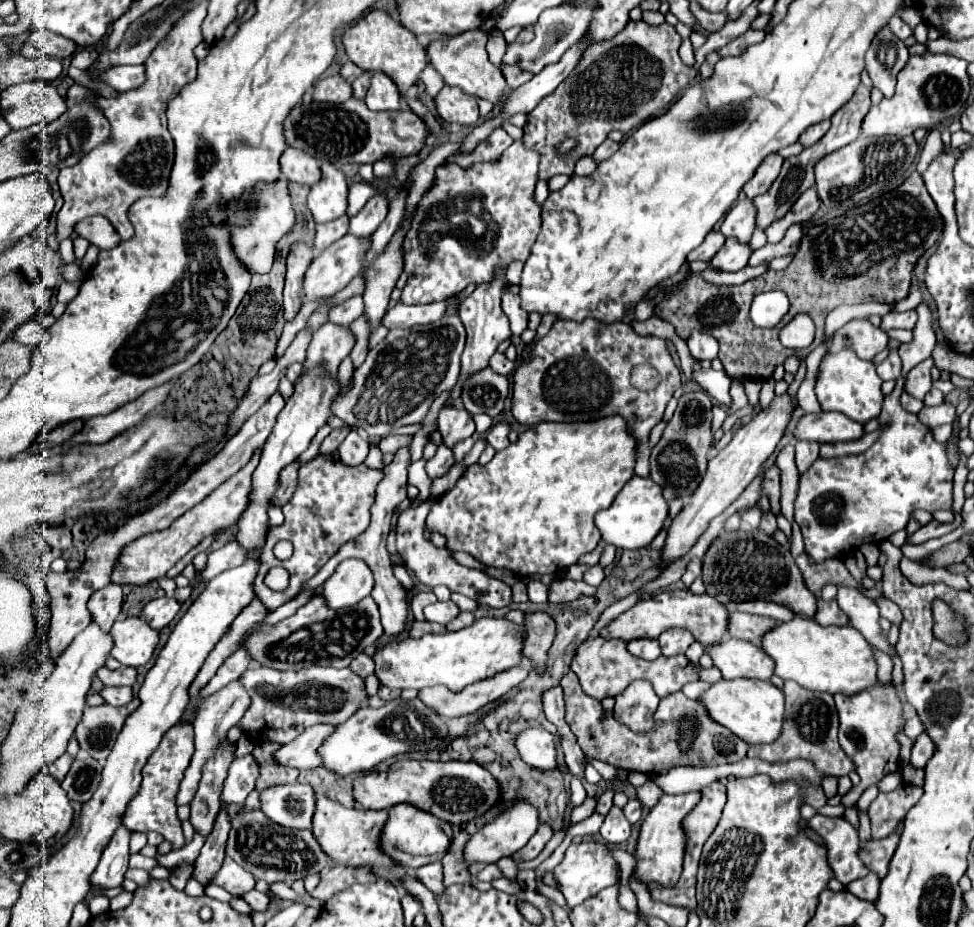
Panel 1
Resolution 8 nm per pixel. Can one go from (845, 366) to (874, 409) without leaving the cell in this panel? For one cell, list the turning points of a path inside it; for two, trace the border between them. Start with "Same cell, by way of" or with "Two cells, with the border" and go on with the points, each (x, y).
Same cell, by way of (873, 408)

